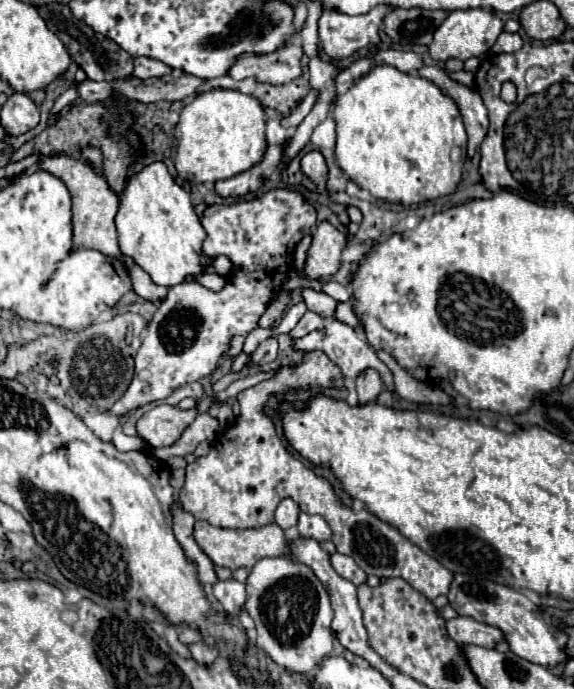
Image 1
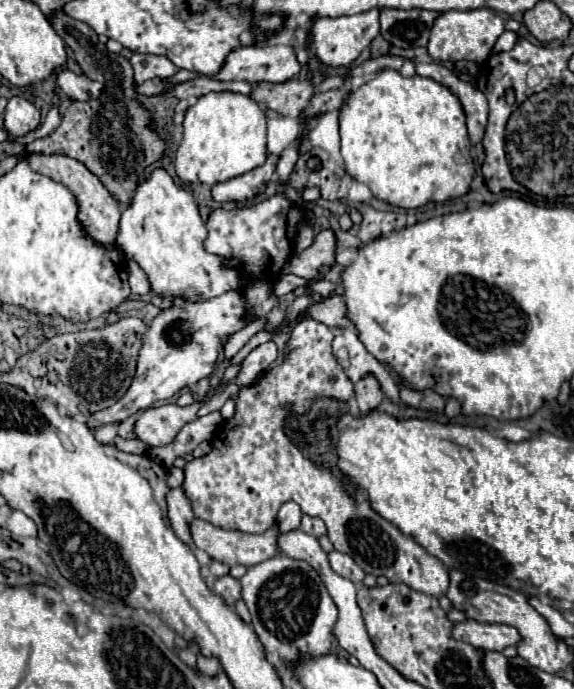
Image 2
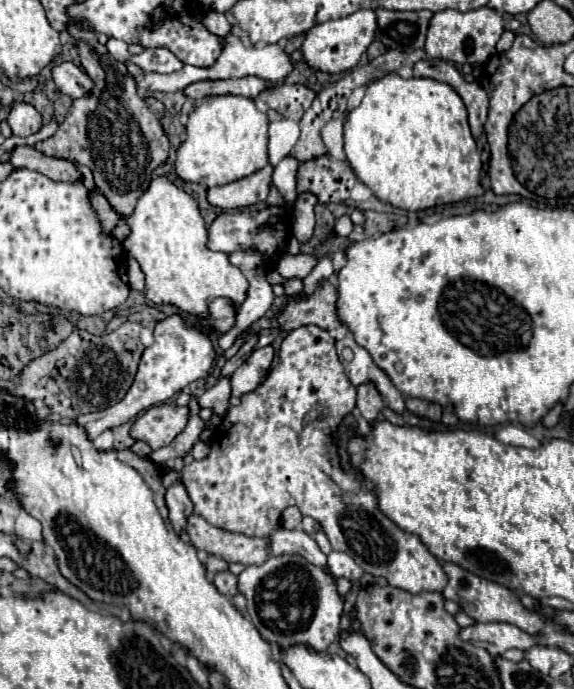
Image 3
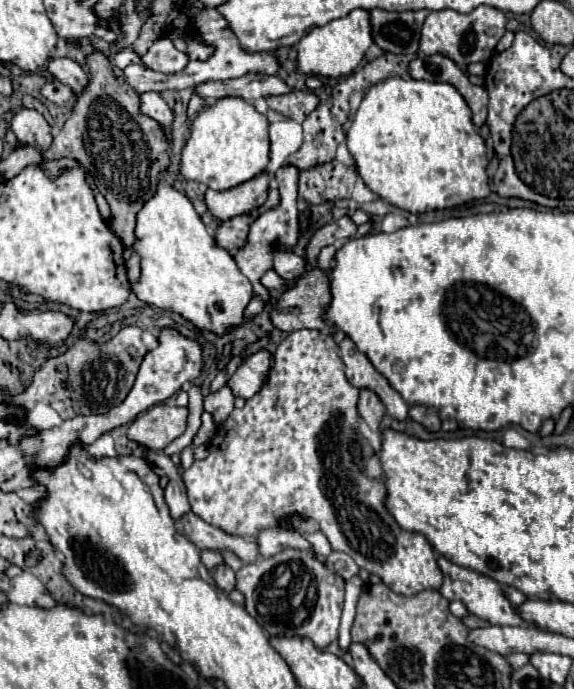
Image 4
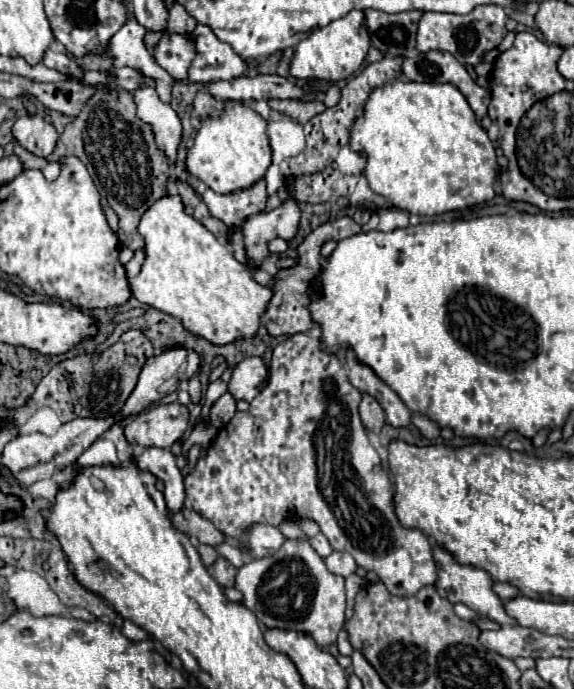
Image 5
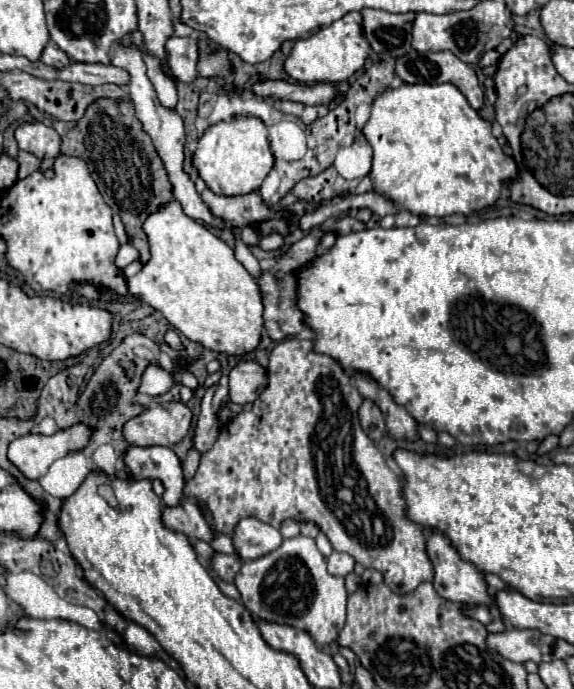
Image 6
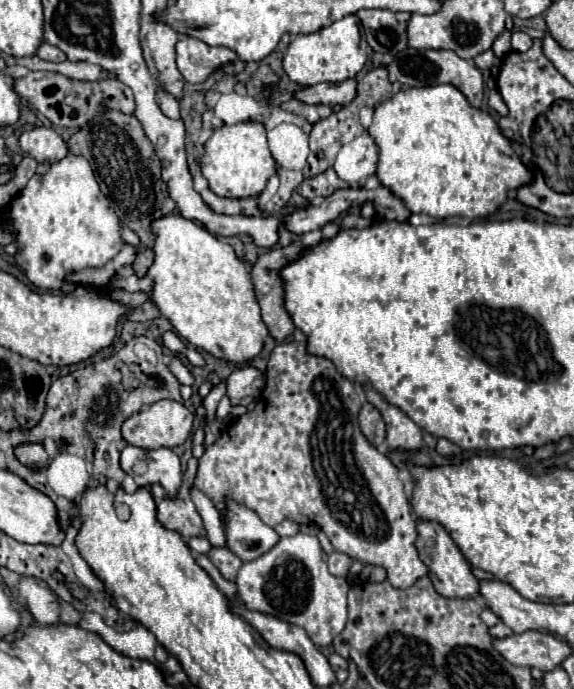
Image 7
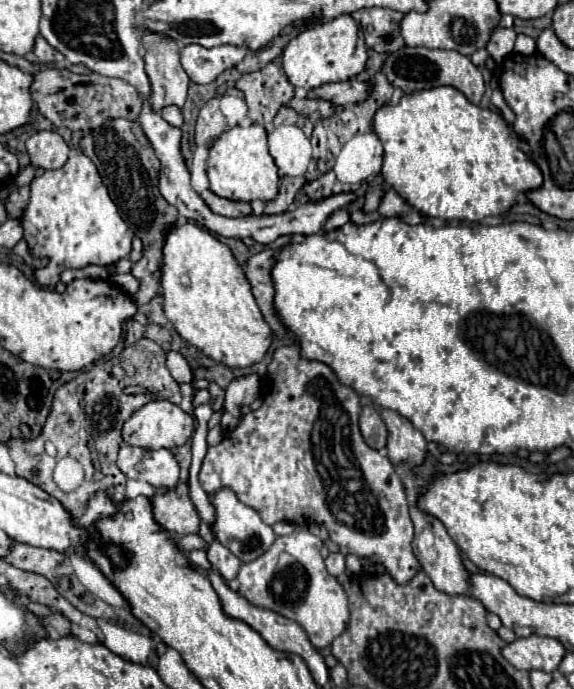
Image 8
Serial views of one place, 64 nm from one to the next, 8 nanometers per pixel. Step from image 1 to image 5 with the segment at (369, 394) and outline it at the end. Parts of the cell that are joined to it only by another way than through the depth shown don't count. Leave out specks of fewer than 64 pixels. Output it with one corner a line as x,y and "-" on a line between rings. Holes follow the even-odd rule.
364,394
362,402
360,402
360,418
362,418
364,428
374,434
380,434
382,426
386,424
386,416
384,416
382,406
376,402
376,398
372,398
368,394

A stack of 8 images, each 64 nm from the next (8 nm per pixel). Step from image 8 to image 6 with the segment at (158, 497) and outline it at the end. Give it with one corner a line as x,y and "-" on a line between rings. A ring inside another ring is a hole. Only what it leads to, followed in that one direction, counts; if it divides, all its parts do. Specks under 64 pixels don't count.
192,448
190,452
188,452
188,456
186,456
186,460
182,463
182,470
184,474
185,482
190,480
194,474
196,474
196,470
198,470
198,460
200,460
201,453
196,450
196,448
-
186,496
178,502
178,506
164,506
162,508
162,522
166,528
186,534
188,538
198,538
204,542
212,540
212,530
200,512
198,504

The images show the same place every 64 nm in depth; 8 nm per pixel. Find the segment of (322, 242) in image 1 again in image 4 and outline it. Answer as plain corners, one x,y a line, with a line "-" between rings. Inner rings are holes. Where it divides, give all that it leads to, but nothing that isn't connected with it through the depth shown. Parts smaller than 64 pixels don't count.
276,252
274,254
274,270
284,280
292,280
292,278
302,274
304,258
302,256
294,256
290,252

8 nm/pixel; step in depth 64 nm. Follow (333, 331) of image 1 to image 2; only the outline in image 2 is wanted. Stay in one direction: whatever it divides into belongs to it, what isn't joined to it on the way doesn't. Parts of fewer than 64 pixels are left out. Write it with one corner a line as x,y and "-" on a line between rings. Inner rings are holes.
344,328
340,336
334,338
332,342
332,350
334,350
334,356
340,348
346,348
348,352
348,358
346,360
340,360
340,366
344,368
346,376
352,380
352,382
358,382
360,378
364,378
364,374
374,374
376,380
380,382
380,388
384,392
386,398
392,400
392,404
400,404
400,388
396,386
394,378
390,376
388,368
384,364
380,364
366,348
364,344
358,340
358,334
356,330
348,330

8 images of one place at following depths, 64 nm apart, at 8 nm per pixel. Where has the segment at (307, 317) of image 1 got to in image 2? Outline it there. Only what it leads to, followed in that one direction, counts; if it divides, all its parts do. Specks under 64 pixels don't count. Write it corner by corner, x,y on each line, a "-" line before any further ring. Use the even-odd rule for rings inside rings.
310,318
302,320
290,332
290,340
286,342
288,352
284,356
284,362
280,366
270,368
250,388
242,388
238,392
234,416
224,420
216,428
210,440
212,452
202,458
194,458
192,462
184,466
186,478
184,478
182,488
192,504
194,516
218,528
240,530
246,534
262,534
270,530
272,526
276,526
276,514
280,506
292,500
302,508
304,514
324,520
328,528
328,538
334,544
334,548
338,552
352,556
366,574
386,576
390,582
406,584
408,588
430,594
430,596
444,596
448,590
448,568
438,558
430,556
412,536
402,534
396,526
392,526
392,522
380,518
380,514
376,516
376,510
372,510
368,502
356,504
356,500
346,492
344,482
338,476
334,476
328,468
320,468
310,458
306,458
302,448
284,432
286,420
290,416
306,414
314,400
334,398
334,400
348,402
354,396
354,384
348,380
342,366
336,362
332,354
332,338
334,338
332,332
324,324
310,320

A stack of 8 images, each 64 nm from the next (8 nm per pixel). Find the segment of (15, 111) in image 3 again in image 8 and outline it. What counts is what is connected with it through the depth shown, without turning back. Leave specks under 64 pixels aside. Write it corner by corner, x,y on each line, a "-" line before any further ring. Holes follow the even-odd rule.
36,132
26,140
26,150
34,168
58,170
68,160
68,144
56,132

